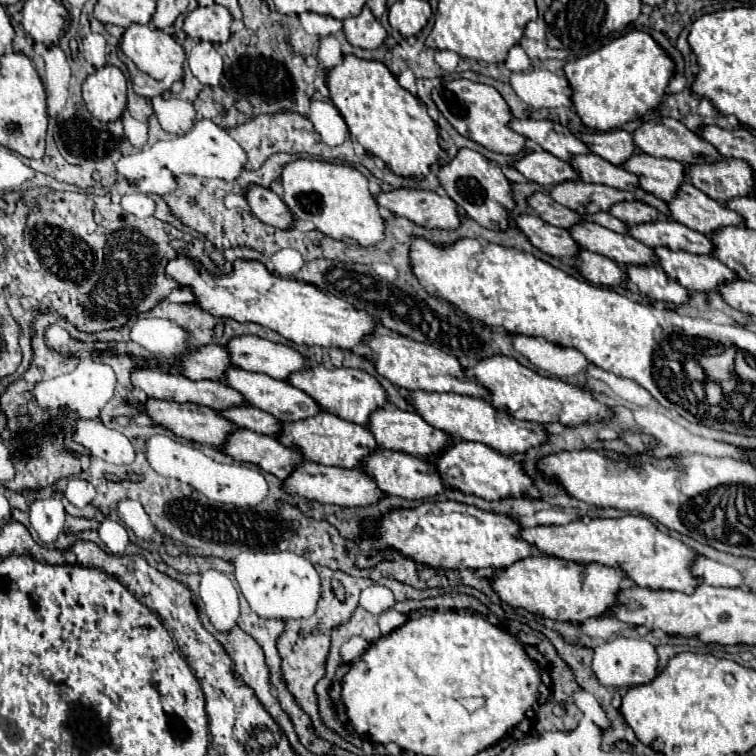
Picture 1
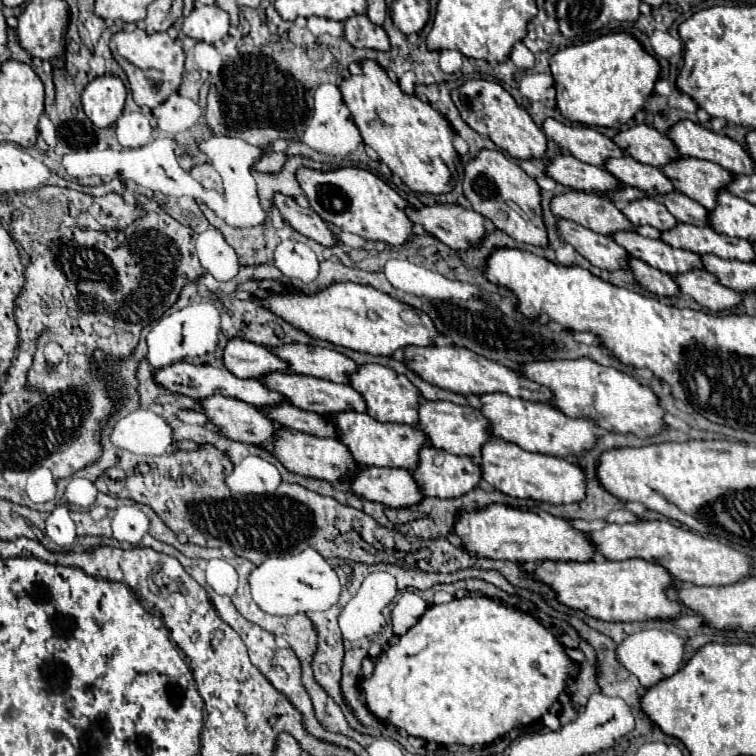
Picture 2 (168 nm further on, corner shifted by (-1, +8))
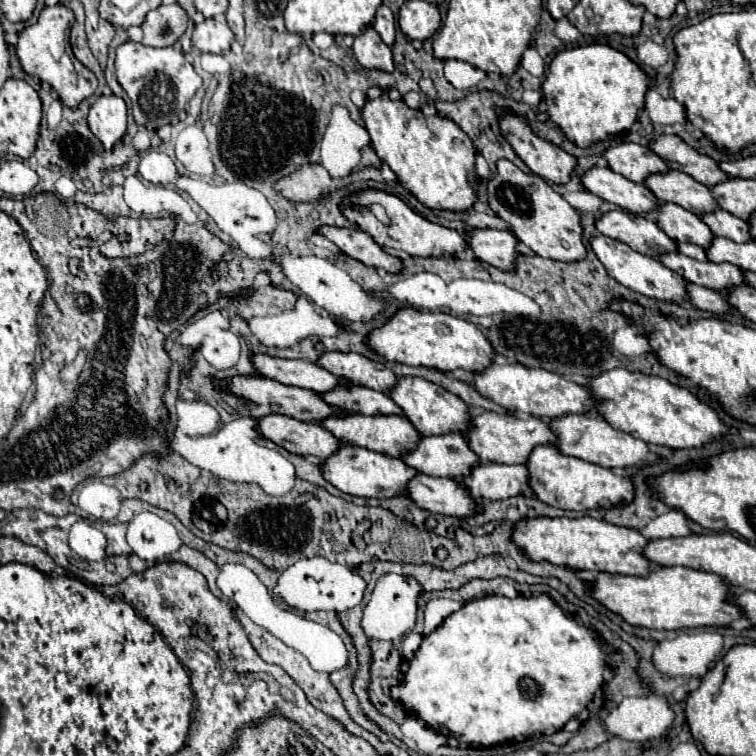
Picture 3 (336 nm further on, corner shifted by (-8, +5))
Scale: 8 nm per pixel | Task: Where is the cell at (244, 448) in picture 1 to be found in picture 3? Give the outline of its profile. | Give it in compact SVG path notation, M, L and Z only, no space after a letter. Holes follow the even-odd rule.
M342 446L336 454L324 460L322 474L338 490L352 494L352 496L396 498L396 496L408 494L408 482L418 474L418 470L408 466L402 458L390 458L380 452L360 448L360 446Z

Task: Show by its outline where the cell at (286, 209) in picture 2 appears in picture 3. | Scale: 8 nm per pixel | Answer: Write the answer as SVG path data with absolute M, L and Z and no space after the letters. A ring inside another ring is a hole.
M324 226L320 230L322 236L326 236L330 242L334 242L346 256L372 266L372 268L382 268L392 274L402 272L402 260L398 256L392 256L378 246L370 234L358 230L358 228L334 228L334 226Z

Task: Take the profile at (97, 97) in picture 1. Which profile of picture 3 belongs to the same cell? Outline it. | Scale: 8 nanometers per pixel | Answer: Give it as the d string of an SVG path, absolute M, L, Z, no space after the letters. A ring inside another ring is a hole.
M100 96L88 114L88 126L92 134L102 142L104 150L110 150L126 134L126 104L118 96Z

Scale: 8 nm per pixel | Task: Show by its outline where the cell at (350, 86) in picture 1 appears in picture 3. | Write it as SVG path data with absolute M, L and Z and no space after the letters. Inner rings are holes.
M388 94L366 100L362 108L366 130L382 162L386 162L398 180L428 208L464 212L476 202L474 188L468 184L468 172L474 170L476 150L472 140L448 118L426 118L420 110L408 108L402 100L390 100Z

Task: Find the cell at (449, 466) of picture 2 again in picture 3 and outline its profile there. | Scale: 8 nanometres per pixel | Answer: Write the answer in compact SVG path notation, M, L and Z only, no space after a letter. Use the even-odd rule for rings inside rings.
M492 462L486 466L476 466L472 474L462 480L462 484L470 488L474 498L484 500L504 500L530 490L526 466L506 466Z

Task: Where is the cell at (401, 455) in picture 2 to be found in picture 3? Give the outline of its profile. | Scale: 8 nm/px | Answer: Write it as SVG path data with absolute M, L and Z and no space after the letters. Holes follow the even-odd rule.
M440 434L426 436L420 440L418 448L402 456L404 462L428 476L450 476L464 478L480 464L478 454L468 446L464 434Z

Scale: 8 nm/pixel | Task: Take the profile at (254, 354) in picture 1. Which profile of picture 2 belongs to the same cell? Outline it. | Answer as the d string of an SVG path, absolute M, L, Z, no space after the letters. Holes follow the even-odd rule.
M287 343L285 347L271 347L271 351L289 363L289 371L335 383L349 383L349 373L357 369L357 363L343 353L319 345Z

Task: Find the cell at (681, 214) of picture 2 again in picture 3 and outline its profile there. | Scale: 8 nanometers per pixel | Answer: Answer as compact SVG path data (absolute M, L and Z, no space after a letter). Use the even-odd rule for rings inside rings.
M716 210L712 214L704 214L702 220L710 226L710 230L716 236L726 236L726 238L730 238L734 242L748 242L748 240L752 240L748 222L744 222L742 218L732 216L726 210Z

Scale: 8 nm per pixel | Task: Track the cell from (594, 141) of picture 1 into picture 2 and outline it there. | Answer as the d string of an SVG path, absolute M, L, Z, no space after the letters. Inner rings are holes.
M635 125L619 131L613 137L613 143L617 143L617 147L621 147L639 163L653 167L663 167L667 161L677 157L677 149L673 147L673 143L663 133L647 125Z

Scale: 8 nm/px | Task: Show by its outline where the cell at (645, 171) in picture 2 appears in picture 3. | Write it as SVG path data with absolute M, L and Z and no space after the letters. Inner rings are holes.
M668 170L664 174L652 174L646 180L646 186L662 200L678 204L694 214L710 214L718 210L718 202L712 198L710 188L696 182L692 176Z

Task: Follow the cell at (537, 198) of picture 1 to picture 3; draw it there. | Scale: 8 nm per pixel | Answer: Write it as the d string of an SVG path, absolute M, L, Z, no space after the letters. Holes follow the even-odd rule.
M612 210L600 216L596 226L600 234L620 240L636 252L650 258L660 258L662 254L678 252L678 242L664 234L664 230L660 230L660 226L654 220L640 214Z

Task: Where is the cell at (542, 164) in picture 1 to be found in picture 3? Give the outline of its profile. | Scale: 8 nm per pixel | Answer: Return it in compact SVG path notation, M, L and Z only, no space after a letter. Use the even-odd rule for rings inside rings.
M592 168L582 176L582 184L598 198L612 202L632 214L648 214L660 208L660 200L644 186L636 184L610 168Z

